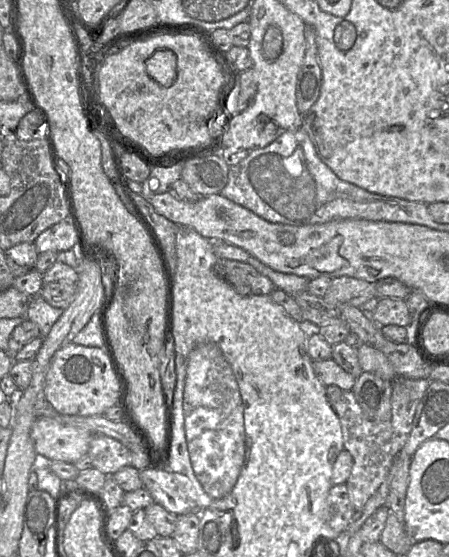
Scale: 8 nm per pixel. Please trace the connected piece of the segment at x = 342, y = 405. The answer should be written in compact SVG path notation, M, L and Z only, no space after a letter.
M328 386L326 395L340 419L344 449L349 451L353 457L353 466L346 485L349 499L357 511L367 503L390 474L395 460L391 450L392 424L391 421L379 422L369 419L352 391L343 390L338 386Z

